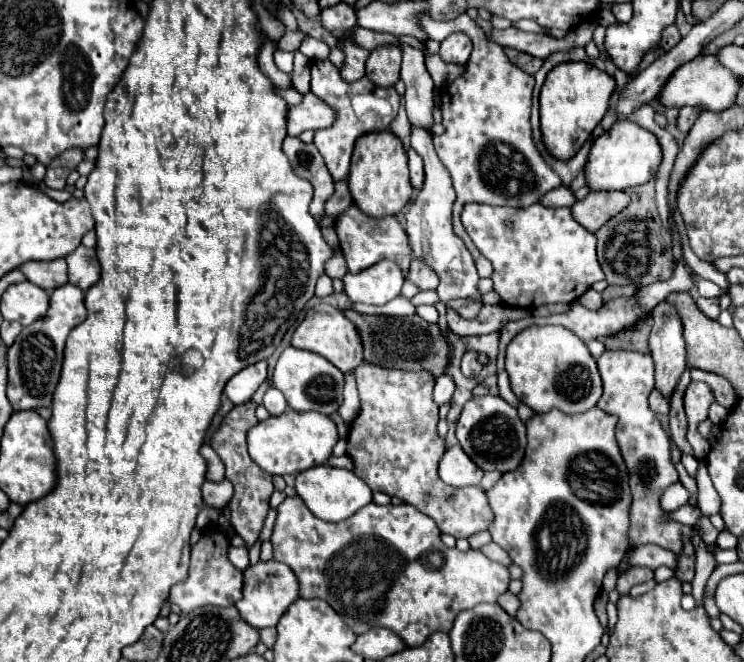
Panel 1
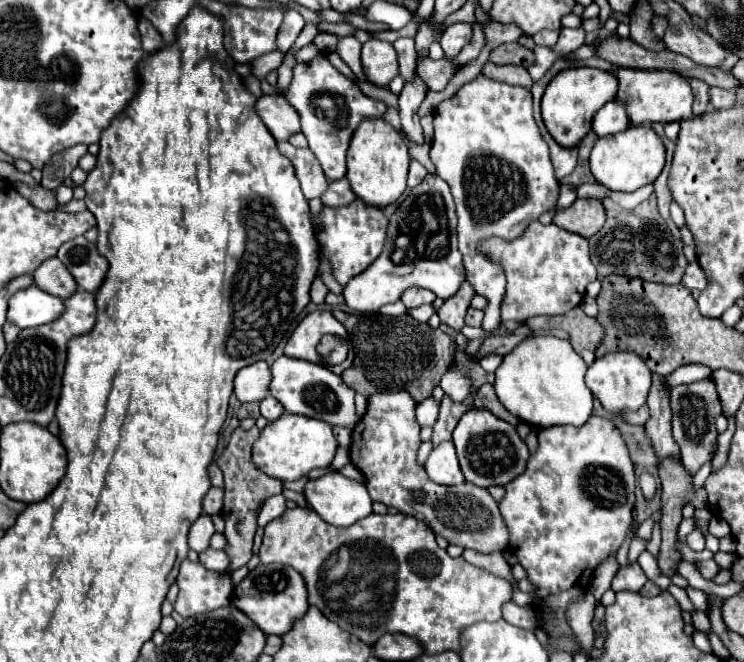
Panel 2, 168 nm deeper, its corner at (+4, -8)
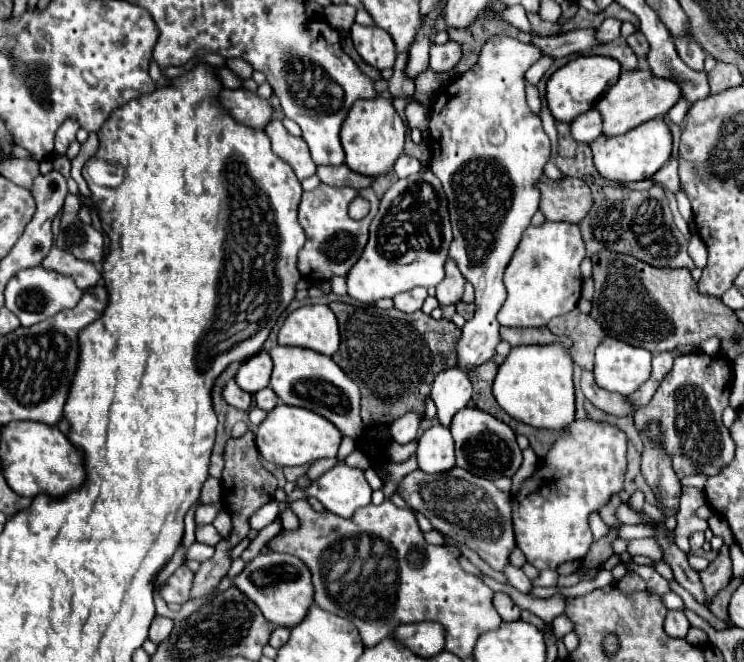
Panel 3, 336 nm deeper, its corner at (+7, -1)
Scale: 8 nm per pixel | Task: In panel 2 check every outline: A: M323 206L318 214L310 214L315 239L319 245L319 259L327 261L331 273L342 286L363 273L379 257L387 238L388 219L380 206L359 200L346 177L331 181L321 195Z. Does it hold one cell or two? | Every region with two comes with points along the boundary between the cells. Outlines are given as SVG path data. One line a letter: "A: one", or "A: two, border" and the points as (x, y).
A: two, border (357, 198), (345, 205), (323, 206)

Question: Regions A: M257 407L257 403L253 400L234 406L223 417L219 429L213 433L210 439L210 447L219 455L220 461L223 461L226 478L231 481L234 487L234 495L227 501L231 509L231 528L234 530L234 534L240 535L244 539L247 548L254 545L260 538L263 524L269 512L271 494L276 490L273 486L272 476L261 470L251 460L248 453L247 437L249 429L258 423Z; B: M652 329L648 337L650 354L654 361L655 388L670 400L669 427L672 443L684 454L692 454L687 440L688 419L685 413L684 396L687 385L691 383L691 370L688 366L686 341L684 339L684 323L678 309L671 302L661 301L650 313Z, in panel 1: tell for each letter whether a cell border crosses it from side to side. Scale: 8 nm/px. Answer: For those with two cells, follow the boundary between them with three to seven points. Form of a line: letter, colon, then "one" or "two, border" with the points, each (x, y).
A: one
B: two, border (687, 365), (680, 374), (669, 398)

